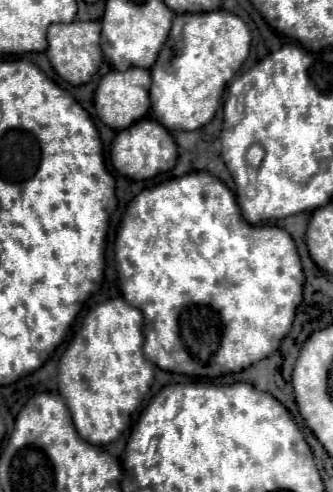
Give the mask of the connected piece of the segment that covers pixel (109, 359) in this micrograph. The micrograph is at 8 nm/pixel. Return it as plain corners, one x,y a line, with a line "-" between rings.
116,297
116,299
108,299
100,303
86,315
80,331
73,336
68,349
64,351
60,365
58,365
58,389
84,441
92,445
112,443
130,423
132,413
140,407
144,395
150,391
150,385
154,379
154,365
152,361
144,357
142,343
144,343
144,335
142,335
140,309
128,305
122,297

